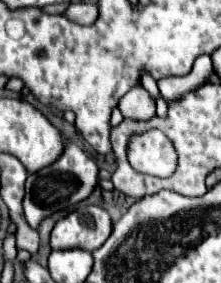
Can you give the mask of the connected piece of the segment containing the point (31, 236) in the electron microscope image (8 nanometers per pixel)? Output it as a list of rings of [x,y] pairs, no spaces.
[[[21,222],[21,226],[17,226],[17,248],[25,248],[31,254],[35,254],[37,248],[39,248],[39,234],[37,234],[37,230],[25,226],[25,222]]]

